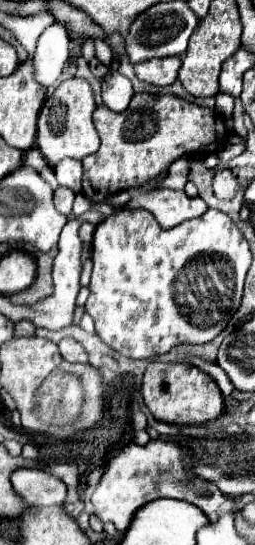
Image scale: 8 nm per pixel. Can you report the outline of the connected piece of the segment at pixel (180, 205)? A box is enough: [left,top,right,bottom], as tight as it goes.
[92,189,208,229]

